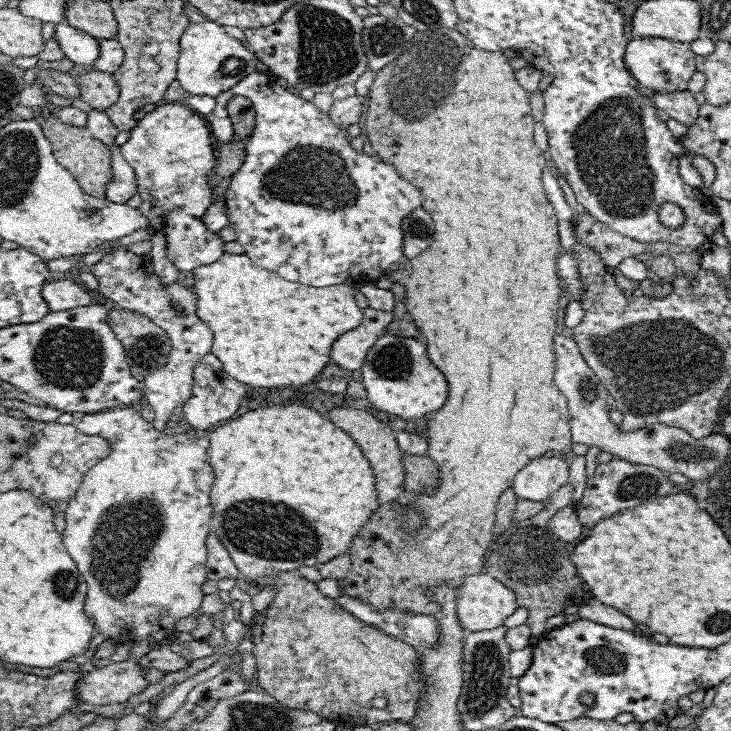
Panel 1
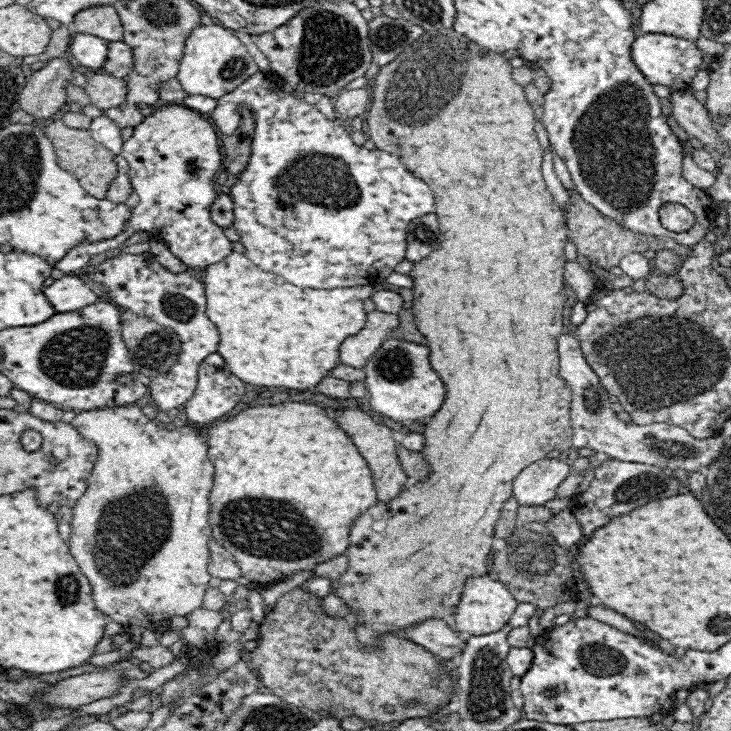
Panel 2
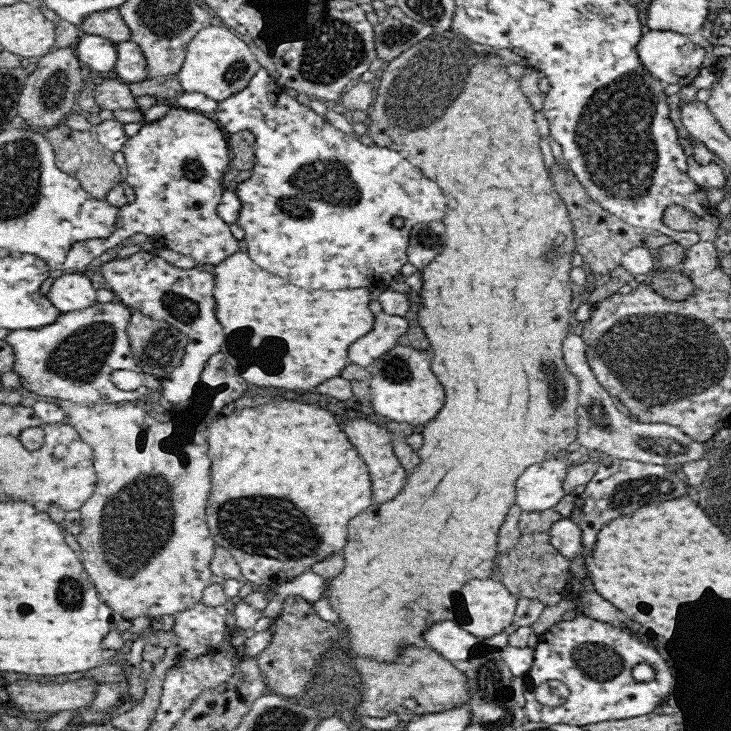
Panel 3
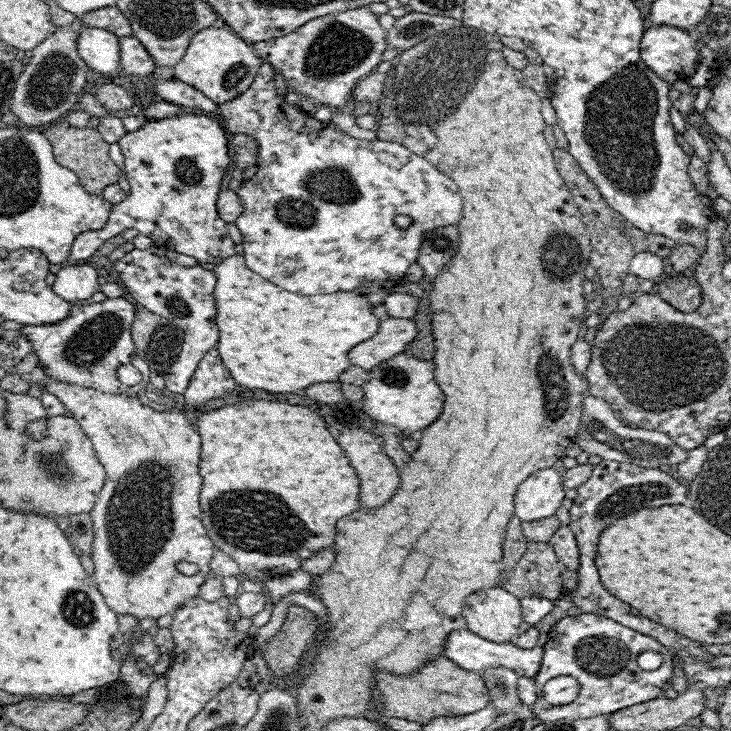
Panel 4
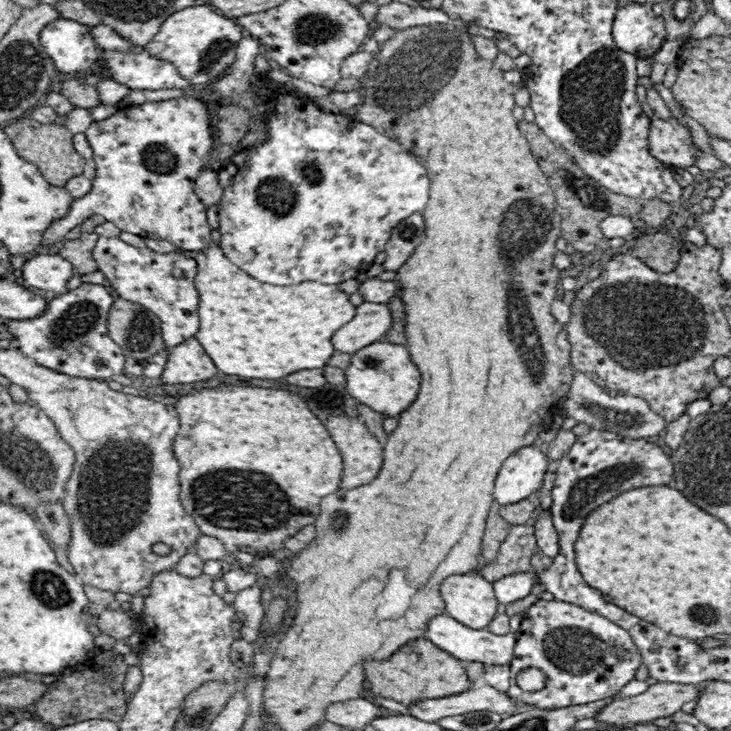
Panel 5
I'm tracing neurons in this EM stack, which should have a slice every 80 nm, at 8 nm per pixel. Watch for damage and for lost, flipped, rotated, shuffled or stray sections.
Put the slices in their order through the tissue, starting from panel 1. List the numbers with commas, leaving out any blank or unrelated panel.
1, 2, 3, 4, 5

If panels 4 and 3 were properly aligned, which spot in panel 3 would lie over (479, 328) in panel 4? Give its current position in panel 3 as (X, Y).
(474, 325)

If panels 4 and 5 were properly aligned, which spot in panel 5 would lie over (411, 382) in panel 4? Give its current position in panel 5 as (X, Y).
(384, 362)

